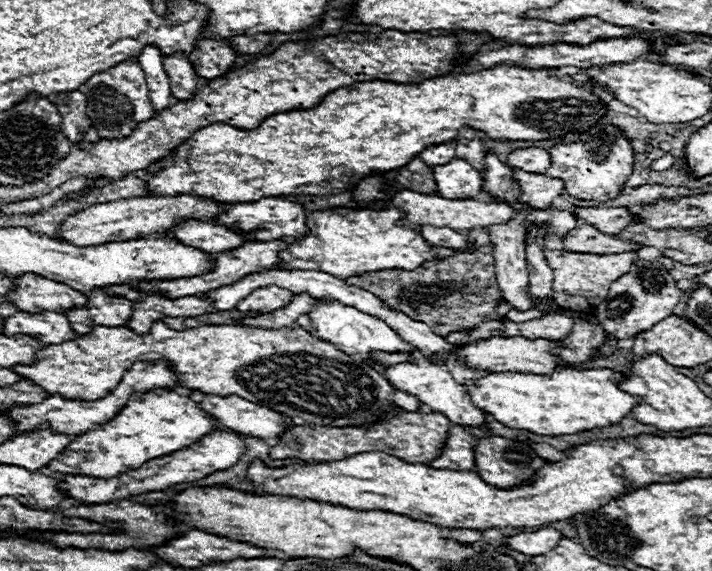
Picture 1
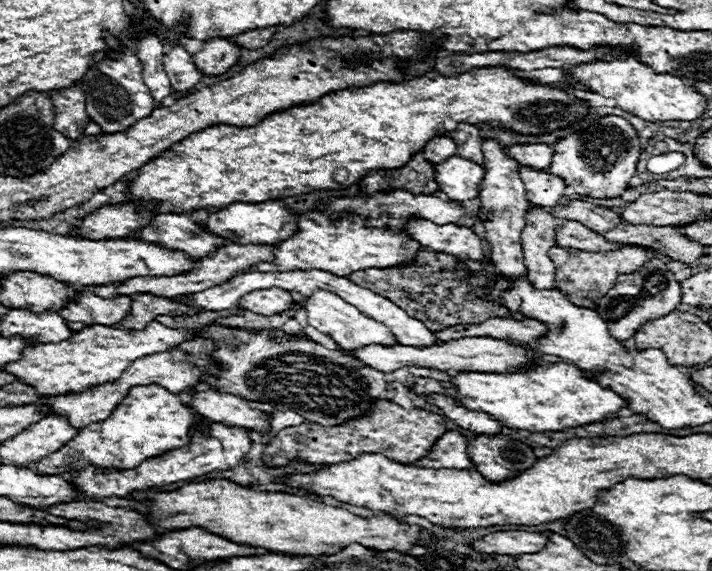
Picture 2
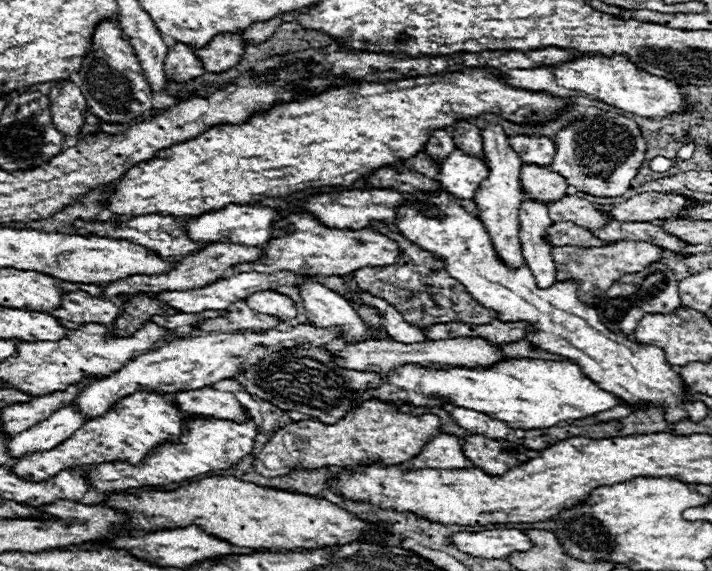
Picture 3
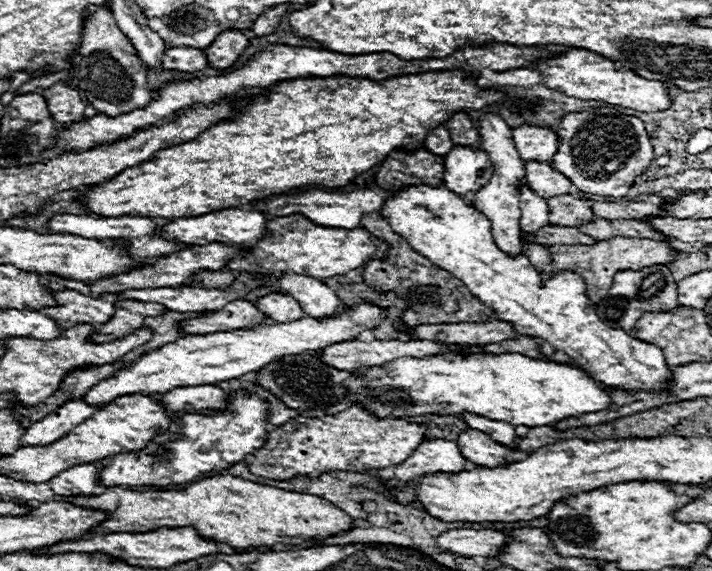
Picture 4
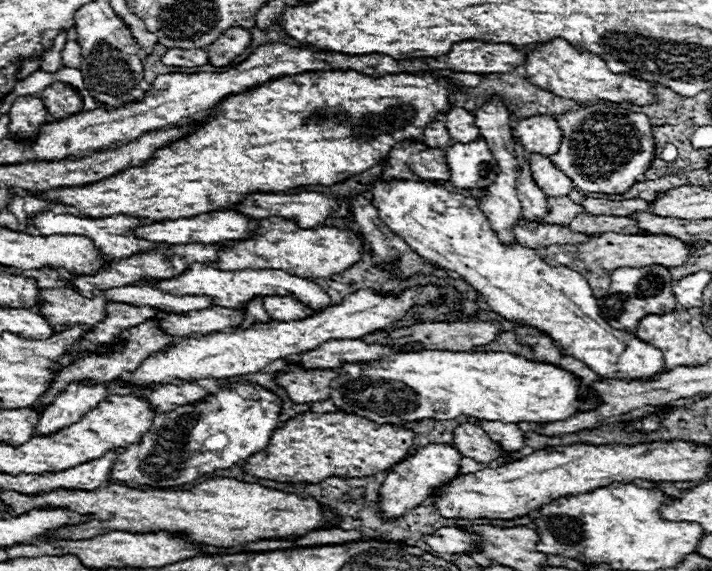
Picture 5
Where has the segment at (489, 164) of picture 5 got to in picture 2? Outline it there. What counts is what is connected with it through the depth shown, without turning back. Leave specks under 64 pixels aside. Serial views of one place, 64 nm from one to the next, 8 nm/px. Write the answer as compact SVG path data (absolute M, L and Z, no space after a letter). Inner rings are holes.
M452 156L436 166L434 178L440 190L446 192L450 200L464 202L478 196L480 182L484 178L484 168L472 160Z

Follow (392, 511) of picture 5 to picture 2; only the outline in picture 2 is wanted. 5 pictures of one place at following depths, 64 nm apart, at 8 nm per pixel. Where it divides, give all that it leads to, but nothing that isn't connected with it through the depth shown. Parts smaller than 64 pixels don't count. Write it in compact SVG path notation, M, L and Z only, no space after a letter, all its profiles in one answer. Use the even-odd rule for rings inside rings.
M444 432L428 456L420 458L416 466L426 466L426 468L472 468L472 462L468 458L468 440L458 434L458 432Z

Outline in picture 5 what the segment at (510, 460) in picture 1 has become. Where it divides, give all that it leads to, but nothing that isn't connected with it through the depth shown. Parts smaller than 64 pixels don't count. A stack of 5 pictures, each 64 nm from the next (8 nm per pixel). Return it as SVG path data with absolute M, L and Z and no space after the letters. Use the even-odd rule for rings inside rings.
M462 422L454 430L454 448L462 456L468 456L468 458L472 458L476 462L484 462L484 464L494 462L504 456L502 448L474 422Z

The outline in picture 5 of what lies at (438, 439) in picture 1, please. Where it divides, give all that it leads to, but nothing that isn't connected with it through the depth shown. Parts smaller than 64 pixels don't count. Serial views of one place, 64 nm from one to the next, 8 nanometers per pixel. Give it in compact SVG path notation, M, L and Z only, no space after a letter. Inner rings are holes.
M304 412L290 418L282 428L276 428L266 450L248 458L242 470L250 476L280 484L316 484L330 476L372 476L398 464L412 446L412 436L410 430L400 426L376 426L356 414Z

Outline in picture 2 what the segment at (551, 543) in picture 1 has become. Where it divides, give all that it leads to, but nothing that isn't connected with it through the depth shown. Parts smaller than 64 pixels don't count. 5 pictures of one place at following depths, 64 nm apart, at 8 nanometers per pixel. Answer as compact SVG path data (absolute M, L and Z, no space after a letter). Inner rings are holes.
M508 530L508 532L492 532L482 538L476 538L472 544L474 552L480 554L530 554L546 546L548 532L522 532L522 530Z

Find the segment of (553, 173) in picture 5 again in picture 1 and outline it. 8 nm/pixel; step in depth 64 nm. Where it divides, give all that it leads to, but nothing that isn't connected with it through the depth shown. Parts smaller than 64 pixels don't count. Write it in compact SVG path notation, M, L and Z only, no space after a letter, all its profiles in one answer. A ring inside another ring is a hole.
M514 170L516 180L522 186L522 202L534 208L548 208L554 204L554 198L564 194L564 182L544 174L524 174L524 170Z

